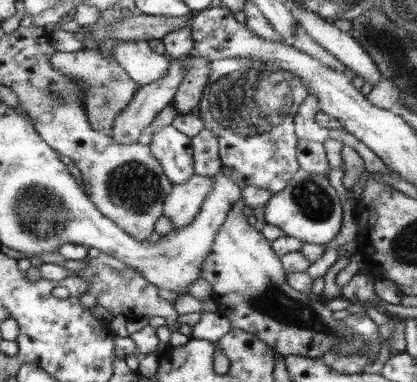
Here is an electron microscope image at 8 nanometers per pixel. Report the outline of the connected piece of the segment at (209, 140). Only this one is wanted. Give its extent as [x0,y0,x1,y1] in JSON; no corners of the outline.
[191,129,223,178]

